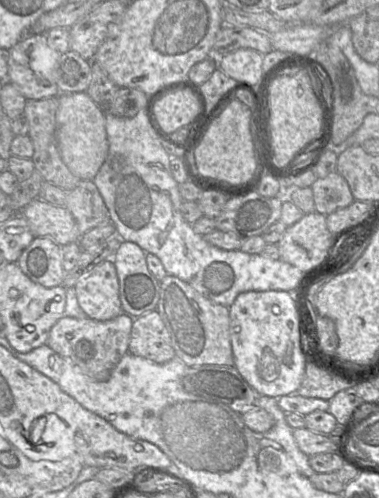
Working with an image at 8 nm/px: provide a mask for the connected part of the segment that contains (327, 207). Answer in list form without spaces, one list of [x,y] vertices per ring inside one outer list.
[[[337,171],[324,178],[318,178],[311,188],[315,211],[325,216],[354,201],[348,183]]]

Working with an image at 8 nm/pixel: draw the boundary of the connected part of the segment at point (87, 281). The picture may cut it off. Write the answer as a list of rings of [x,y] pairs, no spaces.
[[[112,259],[97,265],[74,286],[76,297],[86,316],[107,321],[120,315],[119,280]]]

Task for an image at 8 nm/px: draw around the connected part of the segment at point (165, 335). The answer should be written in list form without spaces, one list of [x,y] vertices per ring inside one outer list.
[[[156,309],[134,318],[128,352],[158,364],[176,356],[170,334]]]

